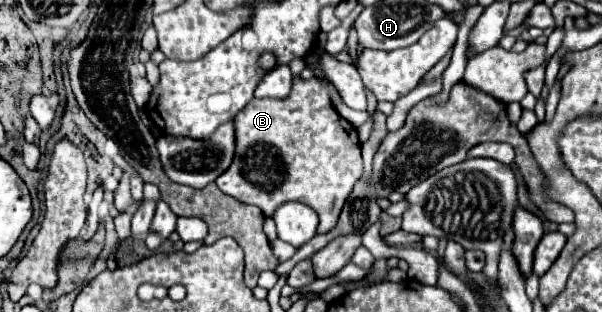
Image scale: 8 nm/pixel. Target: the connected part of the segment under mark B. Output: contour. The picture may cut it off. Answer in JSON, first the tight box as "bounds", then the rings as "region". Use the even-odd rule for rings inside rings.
{"bounds":[216,75,360,233],"region":[[[294,75],[288,97],[254,97],[236,115],[236,157],[230,169],[216,179],[216,185],[222,193],[260,207],[266,215],[288,201],[306,203],[320,217],[318,233],[328,233],[338,223],[340,211],[360,177],[358,133],[334,111],[326,83],[316,77],[304,81]]]}

